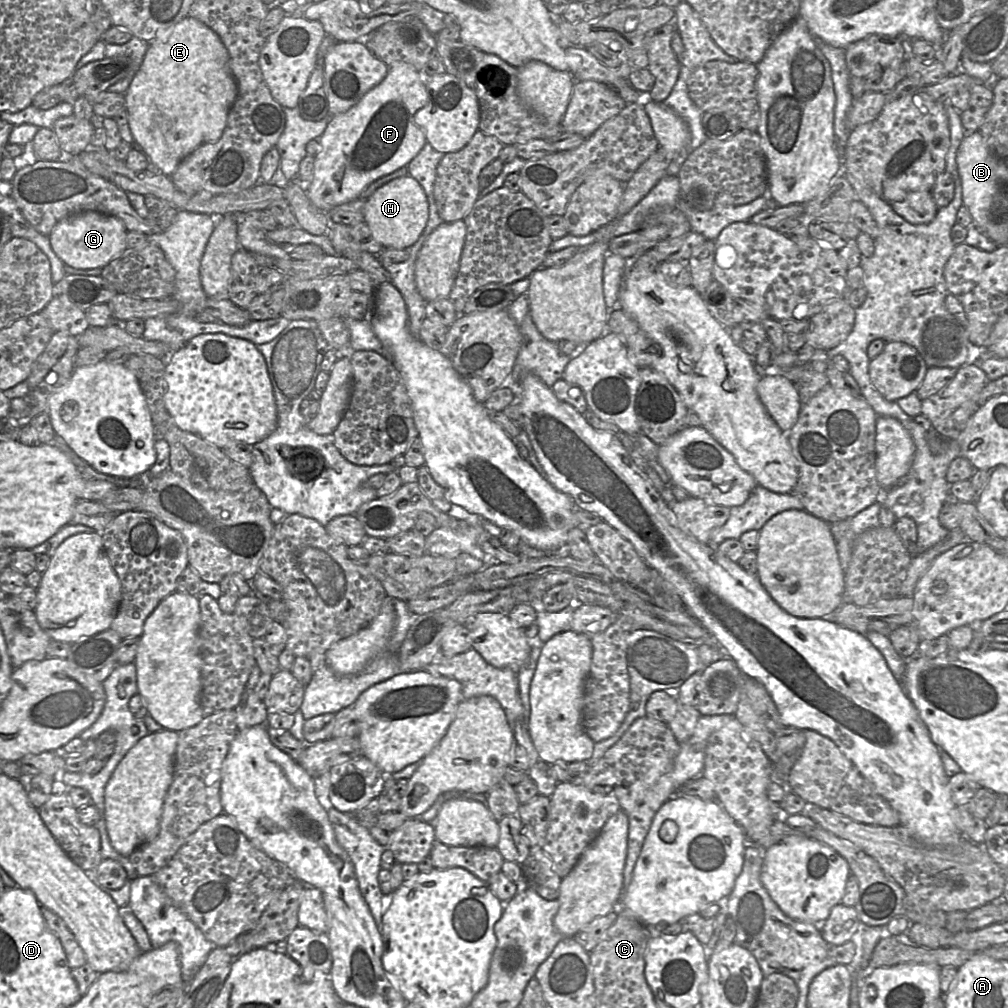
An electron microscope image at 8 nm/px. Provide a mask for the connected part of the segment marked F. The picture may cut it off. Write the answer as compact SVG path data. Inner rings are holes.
M395 62L390 65L381 83L369 90L348 111L332 116L324 133L320 136L321 150L315 156L312 181L307 185L309 199L321 210L331 208L359 198L362 191L377 179L408 166L426 144L426 136L414 121L415 113L429 101L426 79L413 65Z

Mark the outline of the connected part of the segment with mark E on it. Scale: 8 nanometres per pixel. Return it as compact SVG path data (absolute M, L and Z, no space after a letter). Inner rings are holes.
M187 16L180 22L176 23L170 30L164 32L149 43L150 44L144 55L143 61L124 94L125 109L128 111L128 123L134 141L143 148L143 150L151 158L153 163L159 167L162 174L171 176L179 163L186 156L191 154L197 147L205 143L216 142L221 138L227 124L229 111L237 98L238 87L229 67L228 51L221 41L220 37L206 24L195 18Z

